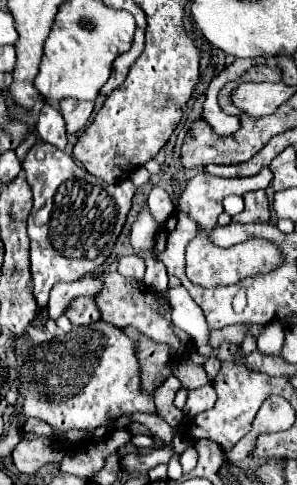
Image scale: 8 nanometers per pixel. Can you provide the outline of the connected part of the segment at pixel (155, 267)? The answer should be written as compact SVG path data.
M149 256L145 260L147 264L147 272L145 272L145 284L149 290L155 290L155 292L161 292L161 290L167 290L167 270L165 270L165 264L153 256Z

